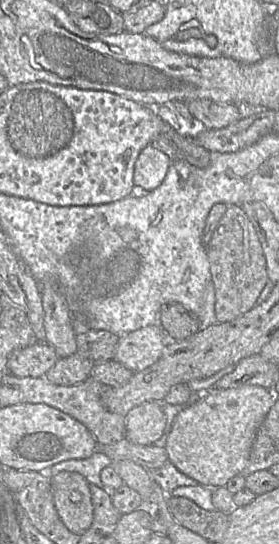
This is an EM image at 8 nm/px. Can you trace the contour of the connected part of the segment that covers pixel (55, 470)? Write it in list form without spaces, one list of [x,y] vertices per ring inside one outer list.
[[[97,450],[91,457],[86,459],[70,459],[57,463],[51,467],[41,470],[42,476],[52,477],[62,471],[77,472],[95,486],[106,489],[101,482],[100,473],[102,469],[112,464],[112,460],[102,451]]]

